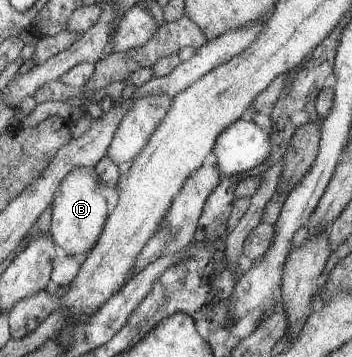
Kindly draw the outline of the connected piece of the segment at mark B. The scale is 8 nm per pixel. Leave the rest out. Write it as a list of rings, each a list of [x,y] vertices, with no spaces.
[[[80,168],[70,171],[55,191],[51,208],[49,235],[68,255],[78,255],[96,245],[106,219],[106,199],[96,175],[82,173]]]

